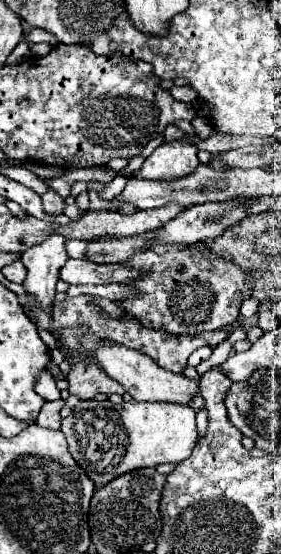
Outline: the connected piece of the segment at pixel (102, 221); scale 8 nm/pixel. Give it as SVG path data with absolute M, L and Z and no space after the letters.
M167 203L167 207L143 209L133 215L121 215L113 211L87 211L79 221L73 221L67 227L59 225L59 233L67 239L95 239L99 235L117 235L131 237L143 235L147 231L155 231L167 225L175 215L179 215L187 207L179 207L177 203Z

